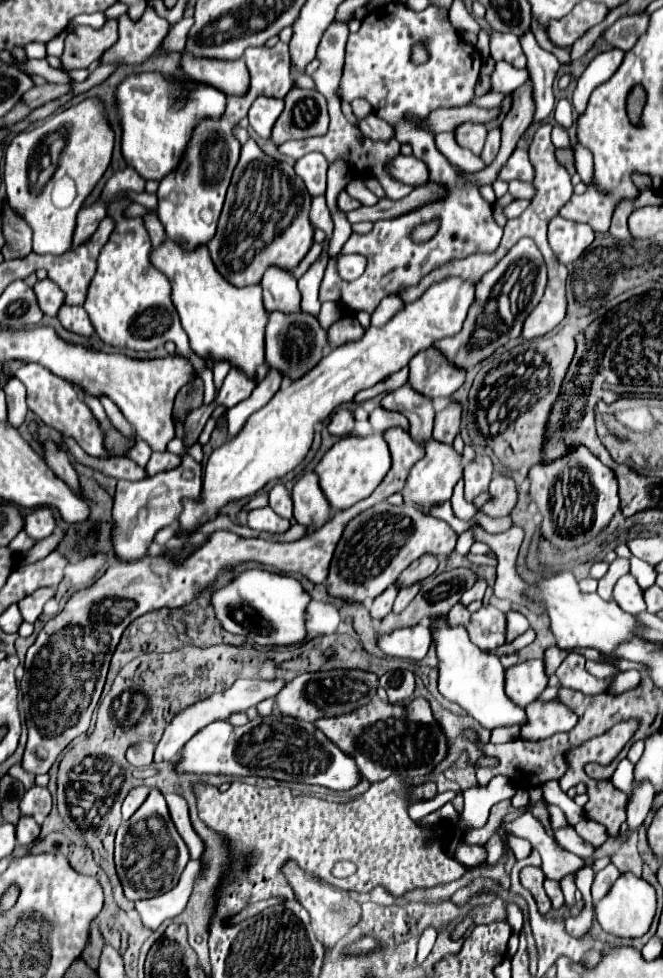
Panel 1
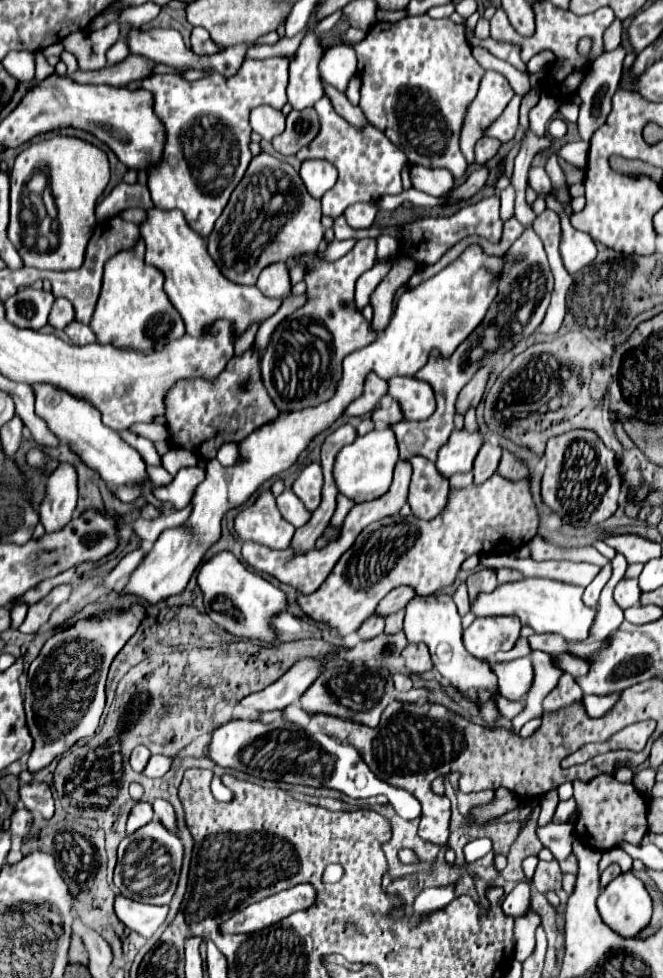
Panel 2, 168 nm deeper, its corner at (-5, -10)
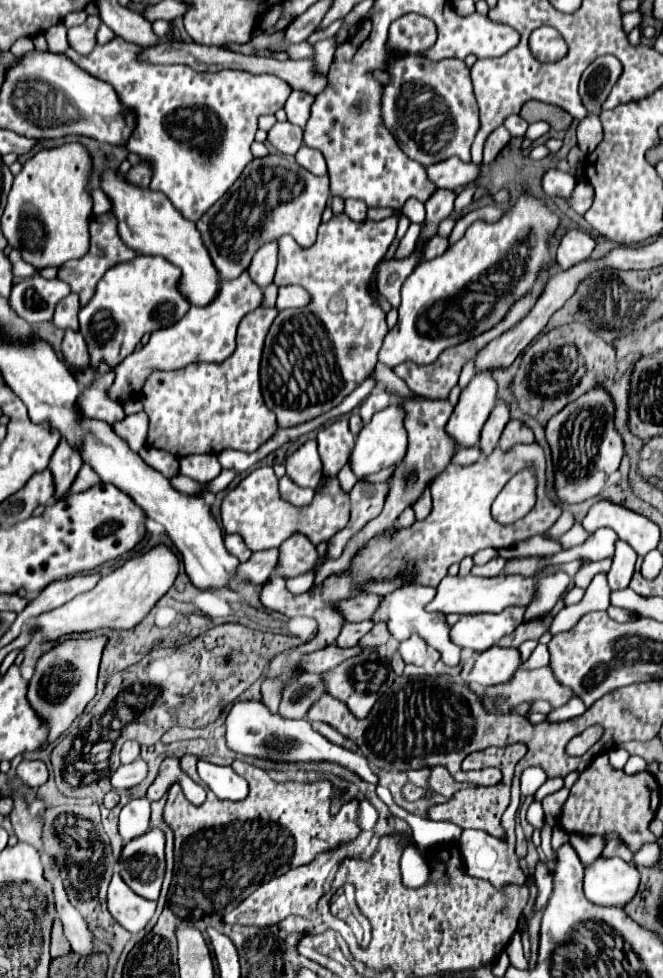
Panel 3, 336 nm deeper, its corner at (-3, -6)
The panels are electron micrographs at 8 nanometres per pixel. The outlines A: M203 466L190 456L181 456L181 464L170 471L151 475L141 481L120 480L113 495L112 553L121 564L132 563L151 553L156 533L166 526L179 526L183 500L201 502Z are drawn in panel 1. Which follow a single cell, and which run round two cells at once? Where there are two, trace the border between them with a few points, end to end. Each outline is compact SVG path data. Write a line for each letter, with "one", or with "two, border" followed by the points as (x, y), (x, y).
A: one

